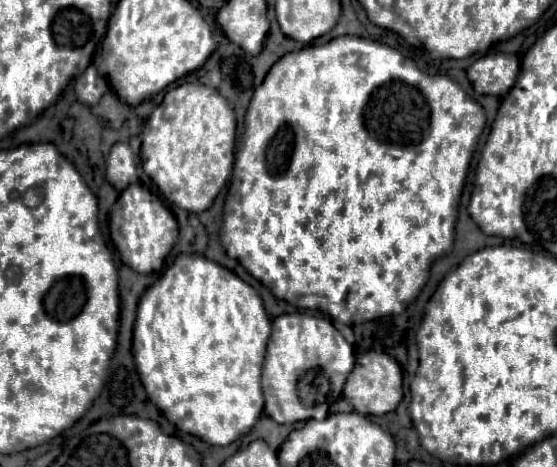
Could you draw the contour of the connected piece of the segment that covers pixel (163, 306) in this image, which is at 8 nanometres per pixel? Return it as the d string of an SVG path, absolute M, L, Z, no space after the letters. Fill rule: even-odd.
M183 254L151 288L147 288L137 306L133 356L149 400L157 404L169 422L207 444L227 446L243 434L249 434L263 412L261 373L269 334L271 318L253 286L205 256Z

